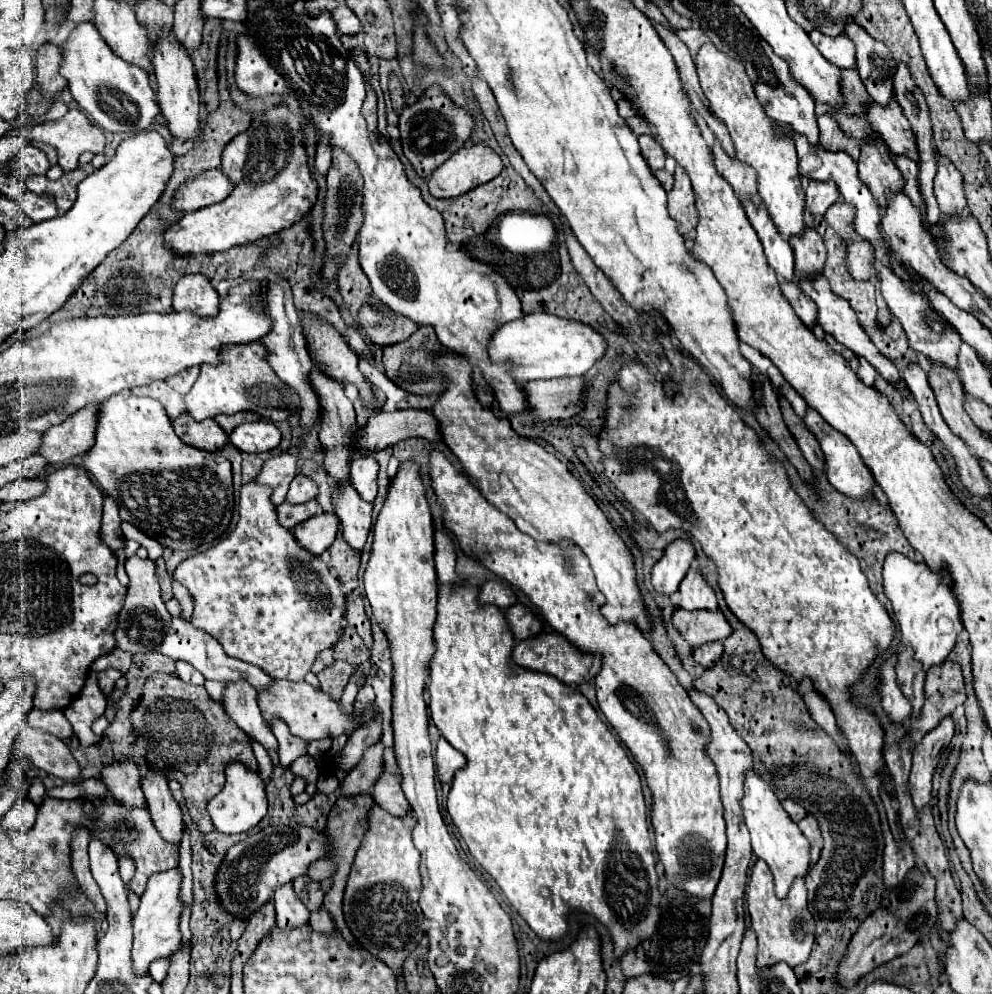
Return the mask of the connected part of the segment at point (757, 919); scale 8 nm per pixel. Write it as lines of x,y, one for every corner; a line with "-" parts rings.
757,859
749,877
747,909
749,909
751,925
759,941
759,947
757,947
759,967
767,967
779,961
785,961
789,967
795,967
807,961
809,945
813,945
813,939
807,939
807,937
815,937
815,923
807,909
807,887
803,877
797,877
791,885
789,895
785,899
779,899
773,891
773,877
771,877
771,871
767,869
767,863
763,859

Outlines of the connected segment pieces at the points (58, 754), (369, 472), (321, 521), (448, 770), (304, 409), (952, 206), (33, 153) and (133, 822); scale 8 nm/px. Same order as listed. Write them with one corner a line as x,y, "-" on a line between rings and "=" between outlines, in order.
25,725
19,733
17,749
27,759
31,759
35,767
43,769
45,773
55,775
69,783
79,783
81,769
77,761
73,759
69,747
51,733
45,733
41,729
31,729
29,725
=
371,455
351,461
351,483
363,501
371,503
377,495
377,471
379,465
=
319,513
299,523
291,533
303,549
311,551
313,555
321,555
335,541
337,529
339,529
339,519
333,513
=
443,737
437,743
437,751
435,751
435,765
437,765
437,779
441,783
451,783
453,775
463,769
467,765
463,753
459,753
457,749
453,749
=
279,277
279,281
269,281
269,279
251,279
251,281
257,281
261,285
261,289
249,297
251,309
255,313
267,317
273,327
265,337
261,337
261,343
267,349
267,363
271,365
275,375
285,385
295,389
295,393
299,395
299,399
301,399
301,405
297,409
299,425
301,425
303,433
307,433
307,431
311,431
311,427
319,425
319,417
321,417
323,409
319,405
319,395
315,393
315,389
309,381
313,365
311,365
311,357
307,357
307,345
303,345
303,329
299,329
299,315
293,305
289,281
285,277
=
935,149
935,157
937,157
935,197
937,197
941,213
955,213
955,209
959,209
959,213
965,211
967,201
963,197
963,177
961,177
961,173
937,149
=
25,145
15,163
11,165
11,173
17,175
21,181
25,181
29,175
45,175
49,169
49,161
43,151
35,149
33,145
=
111,793
107,795
105,801
97,797
91,797
91,799
95,801
95,815
99,817
99,825
101,825
99,833
103,833
103,841
107,841
111,849
115,849
115,855
127,853
135,859
137,871
131,881
131,889
137,895
145,891
145,885
151,875
175,869
179,865
177,849
173,845
167,845
167,841
163,841
159,833
155,833
155,827
151,825
151,815
147,813
147,809
123,809
121,805
115,805
115,799
111,797

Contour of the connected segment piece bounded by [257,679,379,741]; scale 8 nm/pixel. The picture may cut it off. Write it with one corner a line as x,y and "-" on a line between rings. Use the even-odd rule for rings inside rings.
287,679
275,681
275,685
269,687
267,691
263,691
263,693
259,693
257,699
259,699
261,713
265,717
265,723
269,723
275,717
283,719
289,725
291,733
305,739
305,741
325,739
325,737
337,739
339,735
351,737
357,727
373,721
379,715
375,705
369,705
361,711
357,711
357,709
343,711
339,699
333,699
323,689
315,689
313,685
309,685
305,681
301,681
301,683
293,683
293,681
287,681

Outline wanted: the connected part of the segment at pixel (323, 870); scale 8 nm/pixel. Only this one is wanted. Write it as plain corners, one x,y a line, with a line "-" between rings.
317,859
315,863
309,865
305,877
309,877
311,881
323,881
323,879
327,879
333,871
335,871
335,865
333,865
329,859

